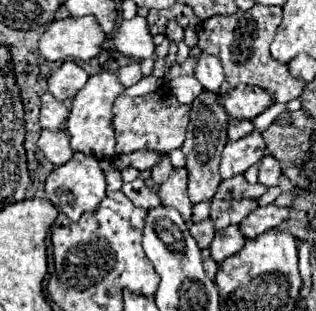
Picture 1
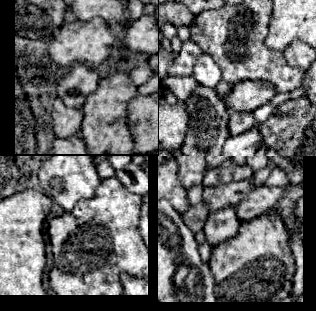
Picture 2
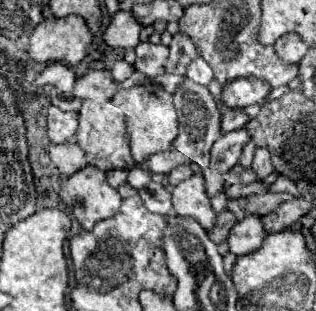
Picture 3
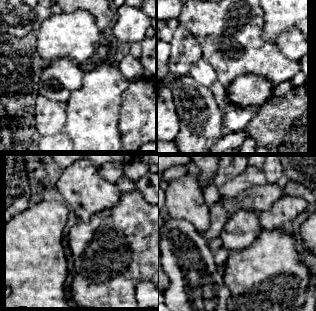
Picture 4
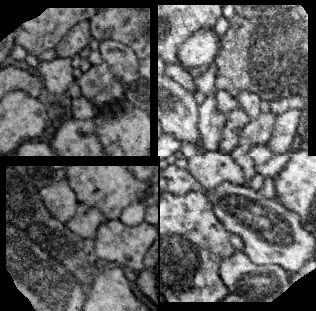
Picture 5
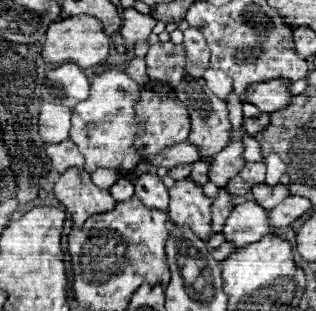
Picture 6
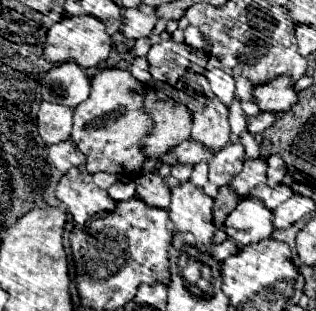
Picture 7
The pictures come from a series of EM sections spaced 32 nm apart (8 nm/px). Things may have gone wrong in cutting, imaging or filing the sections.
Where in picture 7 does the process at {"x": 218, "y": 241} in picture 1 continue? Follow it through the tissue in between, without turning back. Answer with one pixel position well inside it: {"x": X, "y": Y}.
{"x": 251, "y": 222}

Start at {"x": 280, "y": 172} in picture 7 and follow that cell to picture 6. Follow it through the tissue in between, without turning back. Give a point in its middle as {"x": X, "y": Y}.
{"x": 276, "y": 168}

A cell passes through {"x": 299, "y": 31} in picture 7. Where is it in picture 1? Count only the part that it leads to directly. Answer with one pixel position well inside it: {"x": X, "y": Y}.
{"x": 303, "y": 67}

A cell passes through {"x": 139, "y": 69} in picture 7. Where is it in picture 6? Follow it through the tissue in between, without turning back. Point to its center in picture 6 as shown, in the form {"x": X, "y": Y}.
{"x": 138, "y": 70}

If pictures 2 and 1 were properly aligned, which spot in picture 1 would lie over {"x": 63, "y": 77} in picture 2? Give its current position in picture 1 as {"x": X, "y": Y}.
{"x": 53, "y": 72}

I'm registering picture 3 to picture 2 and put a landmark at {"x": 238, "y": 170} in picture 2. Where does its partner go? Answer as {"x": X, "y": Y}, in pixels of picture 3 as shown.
{"x": 243, "y": 177}

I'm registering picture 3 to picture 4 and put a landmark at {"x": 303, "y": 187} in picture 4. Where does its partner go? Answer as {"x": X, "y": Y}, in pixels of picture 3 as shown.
{"x": 293, "y": 183}

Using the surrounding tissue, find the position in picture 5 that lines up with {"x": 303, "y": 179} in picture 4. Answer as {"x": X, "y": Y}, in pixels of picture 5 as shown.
{"x": 279, "y": 94}

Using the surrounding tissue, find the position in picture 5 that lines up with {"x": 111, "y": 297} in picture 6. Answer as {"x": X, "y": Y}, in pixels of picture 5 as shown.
{"x": 205, "y": 288}

